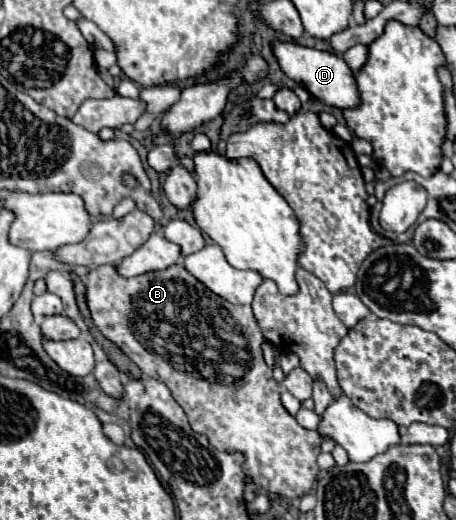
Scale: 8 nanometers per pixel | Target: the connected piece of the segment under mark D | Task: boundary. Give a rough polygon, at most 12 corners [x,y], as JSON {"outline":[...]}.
{"outline":[[273,40],[291,80],[327,106],[359,102],[355,78],[333,52]]}

